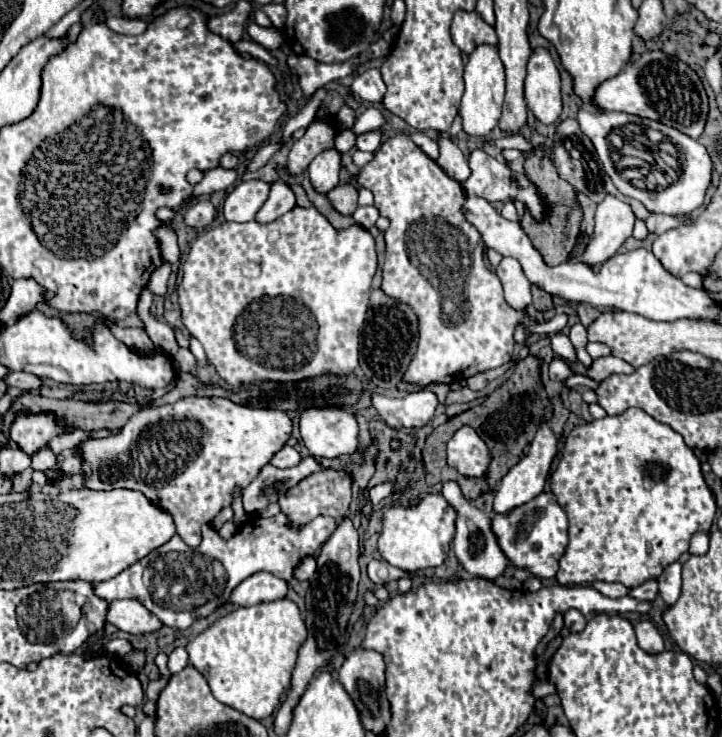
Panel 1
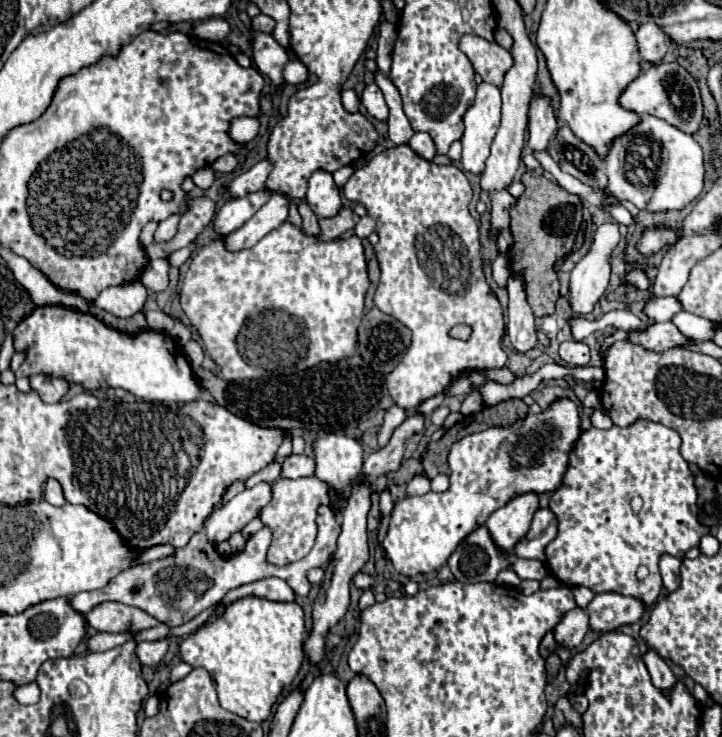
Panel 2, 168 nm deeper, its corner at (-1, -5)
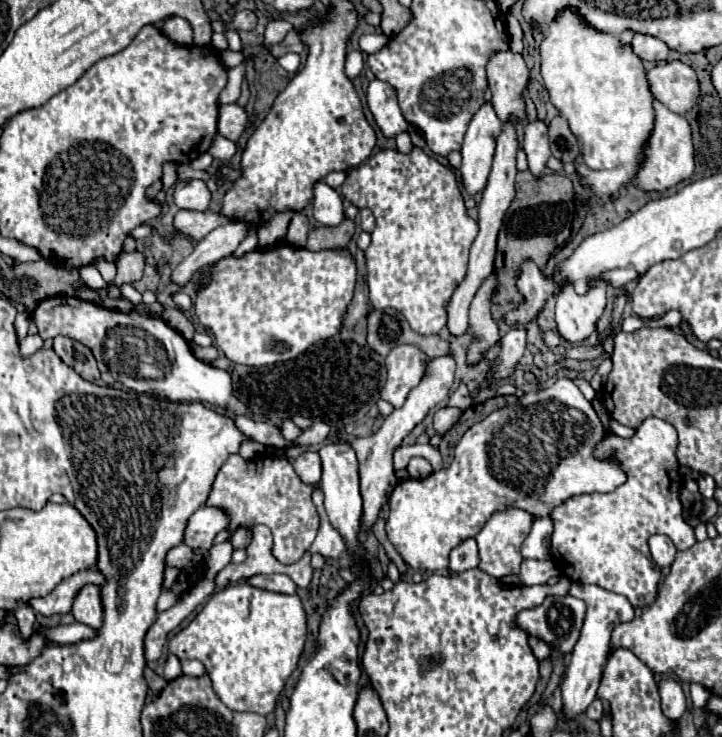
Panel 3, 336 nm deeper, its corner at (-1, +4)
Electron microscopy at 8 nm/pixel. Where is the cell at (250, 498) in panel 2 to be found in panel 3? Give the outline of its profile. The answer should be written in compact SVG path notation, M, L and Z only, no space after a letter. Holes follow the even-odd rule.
M200 507L188 519L184 545L192 549L210 549L214 537L228 525L228 515L218 507Z

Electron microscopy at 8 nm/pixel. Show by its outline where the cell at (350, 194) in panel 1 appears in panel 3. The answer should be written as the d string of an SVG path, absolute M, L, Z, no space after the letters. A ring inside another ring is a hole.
M344 219L338 227L318 227L310 231L306 249L308 251L322 251L322 249L344 249L348 247L350 239L354 235L354 223L350 219Z

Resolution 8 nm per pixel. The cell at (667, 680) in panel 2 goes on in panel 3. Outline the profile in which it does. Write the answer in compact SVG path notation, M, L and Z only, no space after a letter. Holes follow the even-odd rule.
M662 679L660 681L660 697L662 697L662 713L670 721L678 721L686 711L686 699L682 687L676 679Z

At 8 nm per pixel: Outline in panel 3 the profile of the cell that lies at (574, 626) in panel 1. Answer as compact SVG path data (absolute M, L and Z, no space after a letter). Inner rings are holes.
M550 595L544 599L542 605L538 607L532 607L532 609L524 609L516 615L514 619L514 627L520 627L524 629L528 635L532 637L538 637L546 643L550 643L554 649L558 649L562 655L566 653L572 653L578 637L580 637L580 629L582 629L582 621L584 621L584 601L582 599L576 599L572 595L564 595L564 597L556 597L556 595ZM556 609L556 619L550 621L550 613Z

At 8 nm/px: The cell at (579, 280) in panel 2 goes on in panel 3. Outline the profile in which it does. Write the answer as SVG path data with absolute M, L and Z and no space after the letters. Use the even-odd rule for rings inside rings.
M592 281L586 295L572 291L572 285L564 285L556 299L556 325L558 333L568 343L580 343L588 339L606 307L604 281Z

